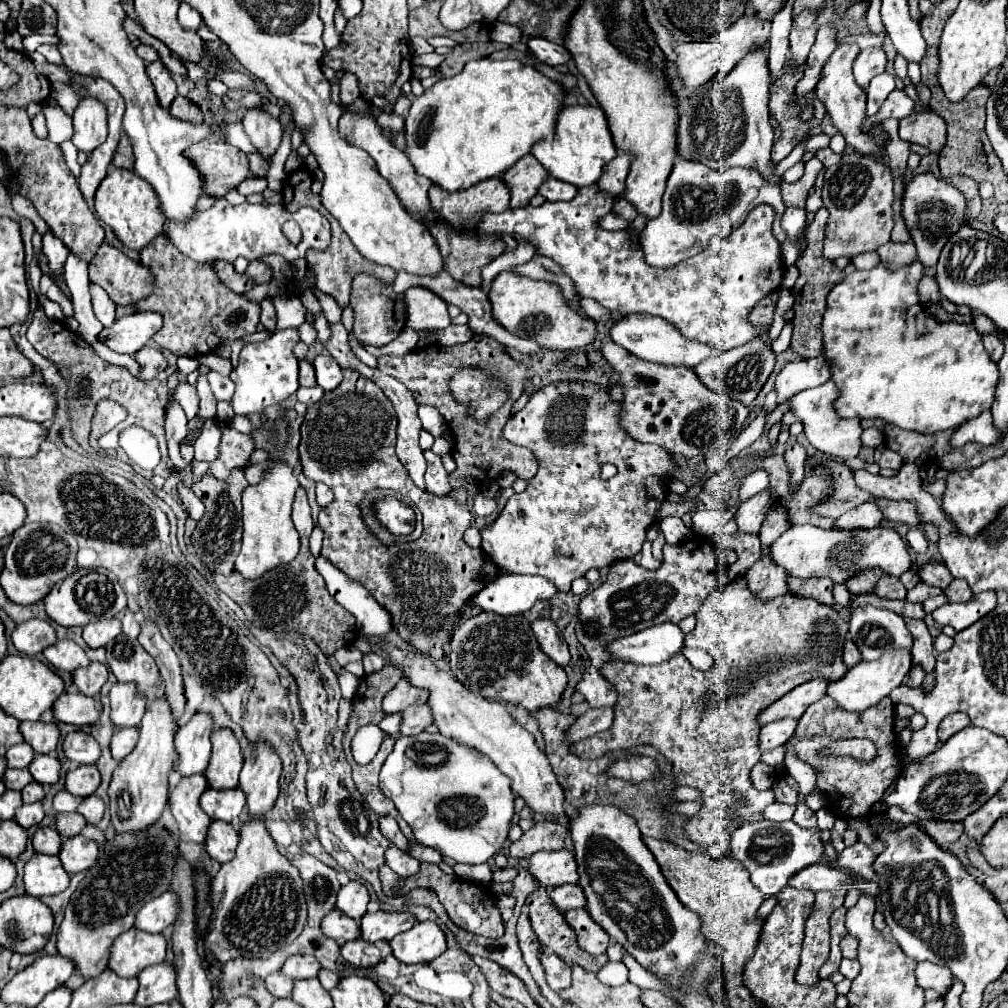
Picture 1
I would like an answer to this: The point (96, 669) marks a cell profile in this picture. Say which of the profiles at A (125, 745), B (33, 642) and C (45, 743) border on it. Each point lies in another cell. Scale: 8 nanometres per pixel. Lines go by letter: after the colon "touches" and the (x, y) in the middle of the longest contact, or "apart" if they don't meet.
A: apart
B: apart
C: apart

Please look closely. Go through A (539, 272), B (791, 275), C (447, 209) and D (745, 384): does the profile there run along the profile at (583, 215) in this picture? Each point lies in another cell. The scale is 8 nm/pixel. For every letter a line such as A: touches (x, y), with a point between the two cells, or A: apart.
A: touches (562, 269)
B: touches (783, 277)
C: touches (488, 213)
D: touches (739, 345)

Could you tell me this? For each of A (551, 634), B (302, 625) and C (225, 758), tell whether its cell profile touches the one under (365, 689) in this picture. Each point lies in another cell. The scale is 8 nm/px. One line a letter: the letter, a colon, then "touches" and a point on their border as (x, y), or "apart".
A: apart
B: apart
C: apart

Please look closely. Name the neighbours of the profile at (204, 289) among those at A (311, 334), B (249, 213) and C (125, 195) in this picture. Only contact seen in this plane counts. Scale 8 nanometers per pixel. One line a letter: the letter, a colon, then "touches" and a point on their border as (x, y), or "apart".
A: apart
B: touches (186, 254)
C: touches (151, 240)

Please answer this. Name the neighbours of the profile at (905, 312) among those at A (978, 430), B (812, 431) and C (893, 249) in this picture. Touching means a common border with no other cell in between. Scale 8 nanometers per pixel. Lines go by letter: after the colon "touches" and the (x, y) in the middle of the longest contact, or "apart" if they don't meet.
A: touches (972, 418)
B: touches (835, 399)
C: touches (899, 267)

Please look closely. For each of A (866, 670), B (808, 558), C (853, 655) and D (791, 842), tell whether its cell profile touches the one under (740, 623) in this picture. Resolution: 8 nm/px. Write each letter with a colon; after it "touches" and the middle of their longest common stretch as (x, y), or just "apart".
A: touches (839, 678)
B: apart
C: touches (842, 654)
D: touches (752, 821)

